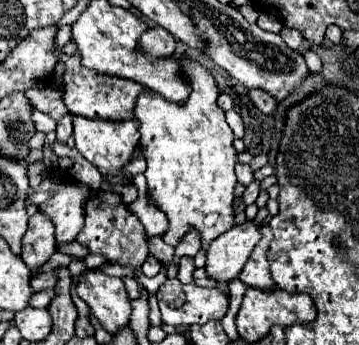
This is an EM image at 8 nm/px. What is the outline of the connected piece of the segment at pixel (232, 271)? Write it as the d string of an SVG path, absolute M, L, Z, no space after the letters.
M244 221L242 225L234 225L230 231L222 233L220 237L216 237L210 243L208 253L206 253L206 257L208 257L208 261L206 261L206 273L208 273L208 277L216 279L218 285L226 285L230 279L238 277L240 271L242 271L242 267L246 265L252 249L260 241L260 231L258 229L260 229L260 225L256 221Z

